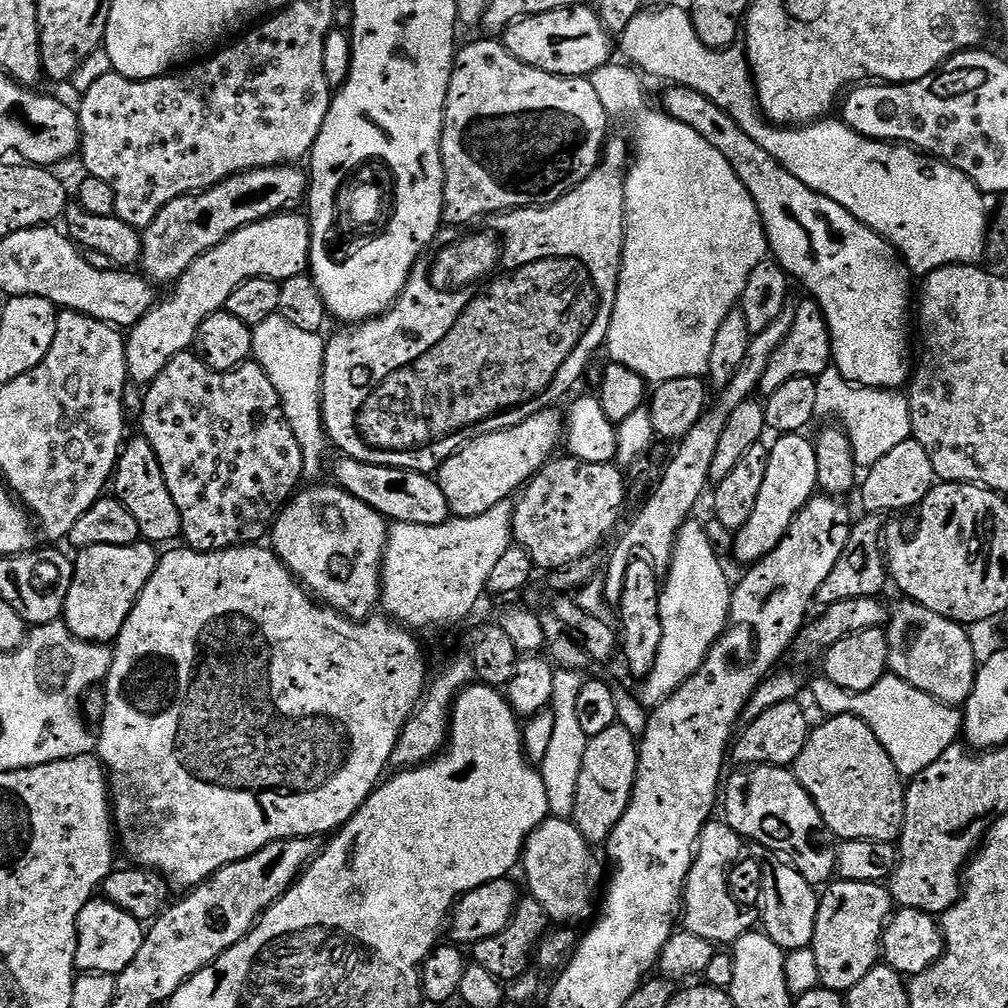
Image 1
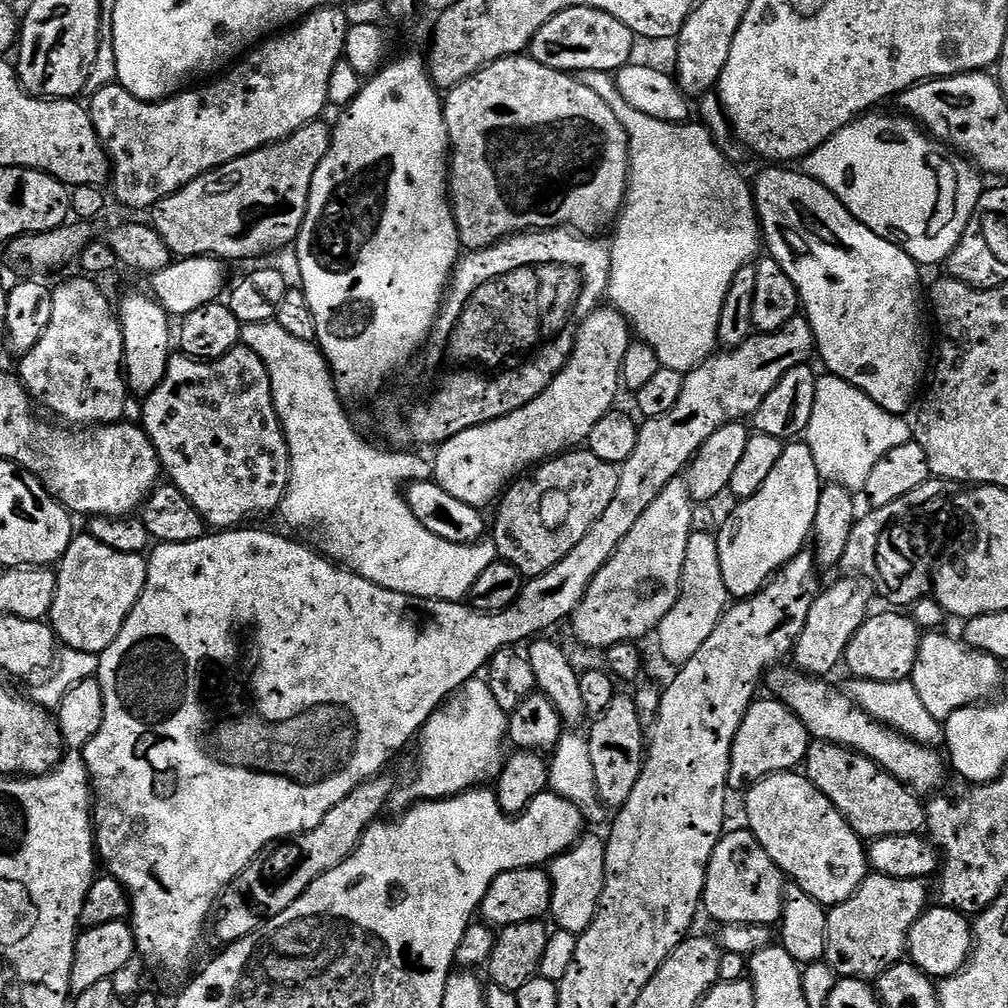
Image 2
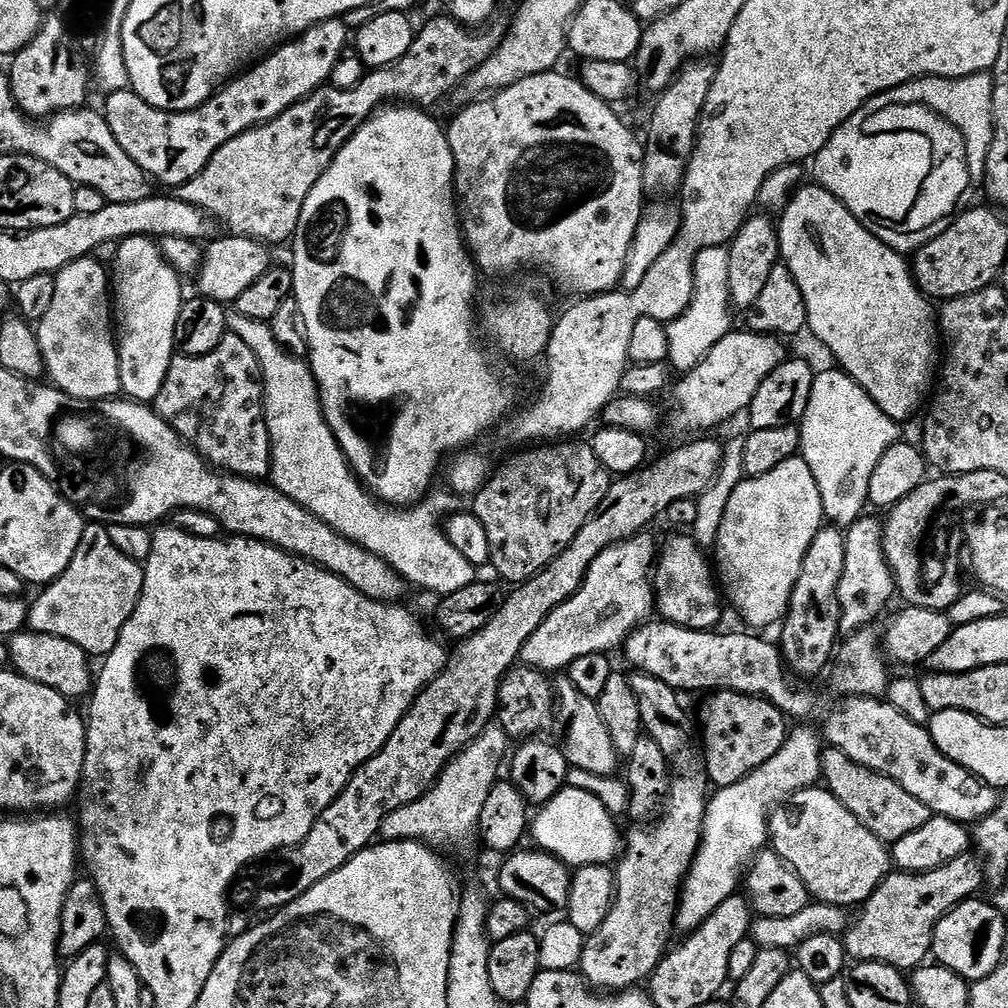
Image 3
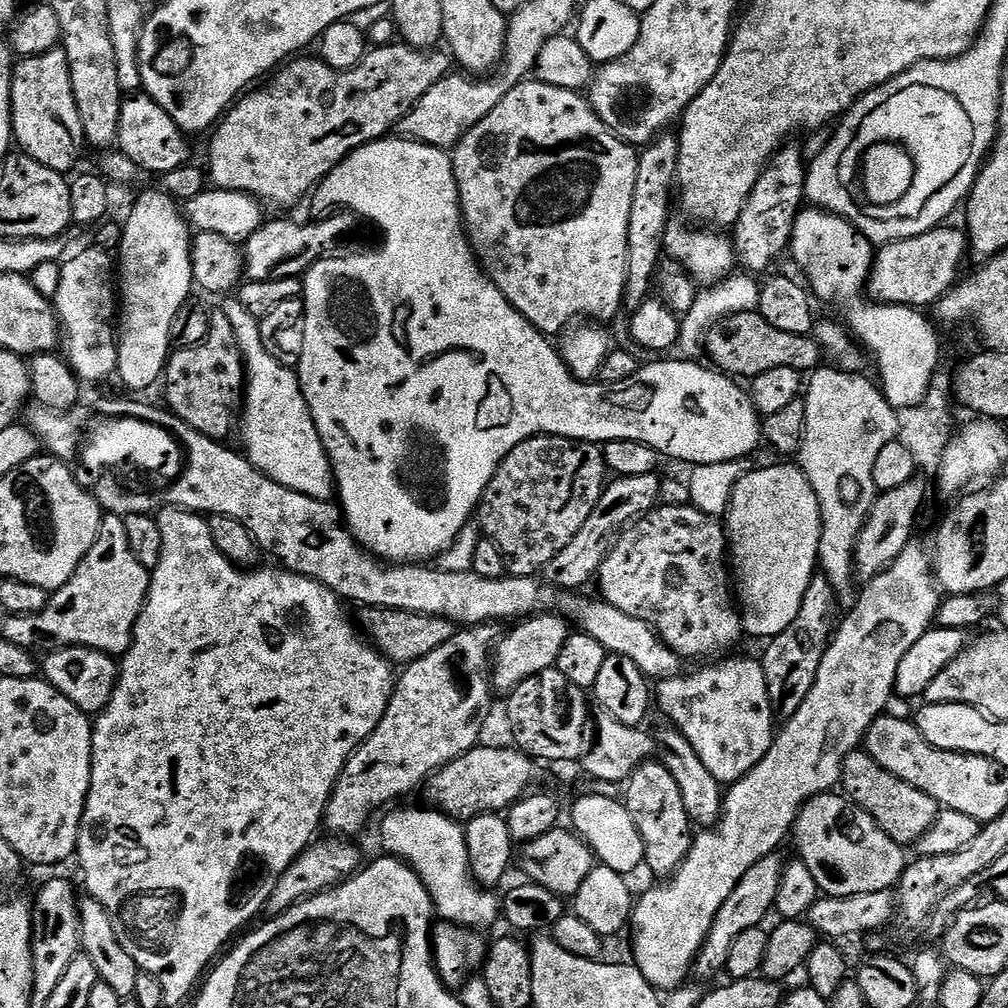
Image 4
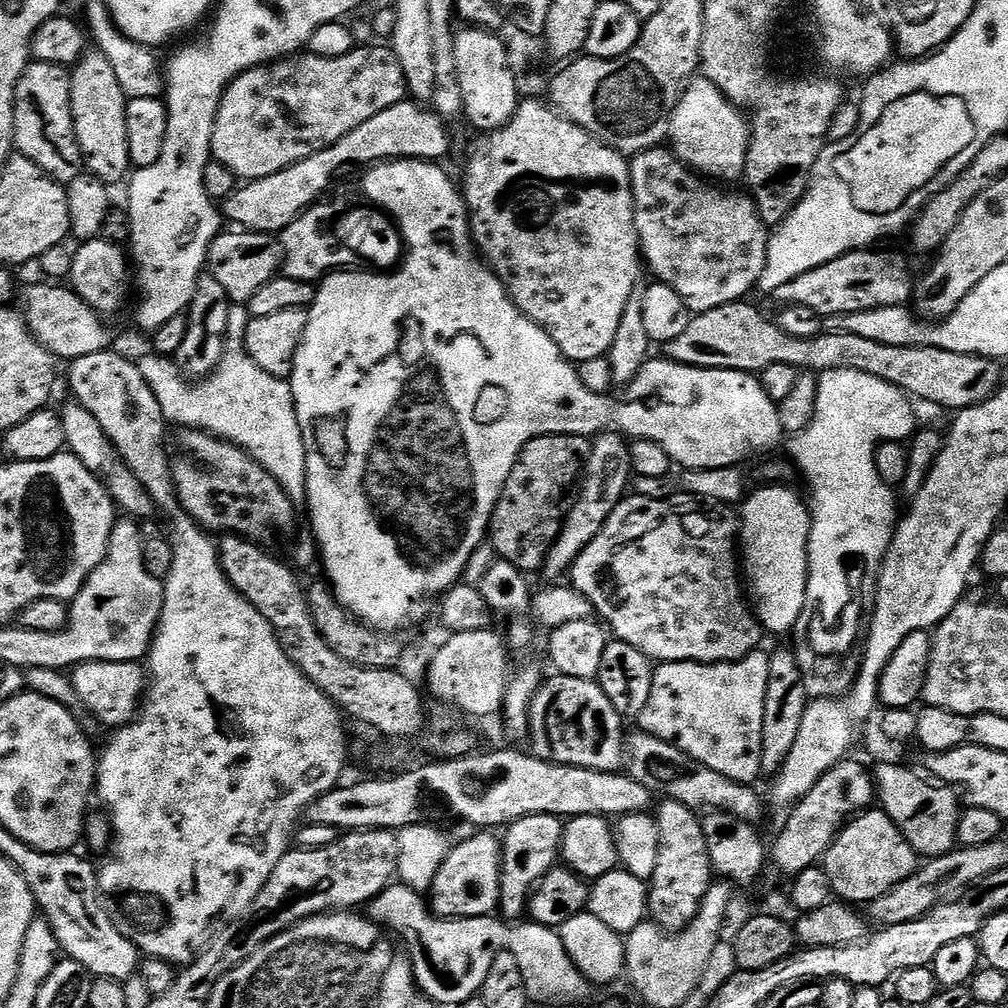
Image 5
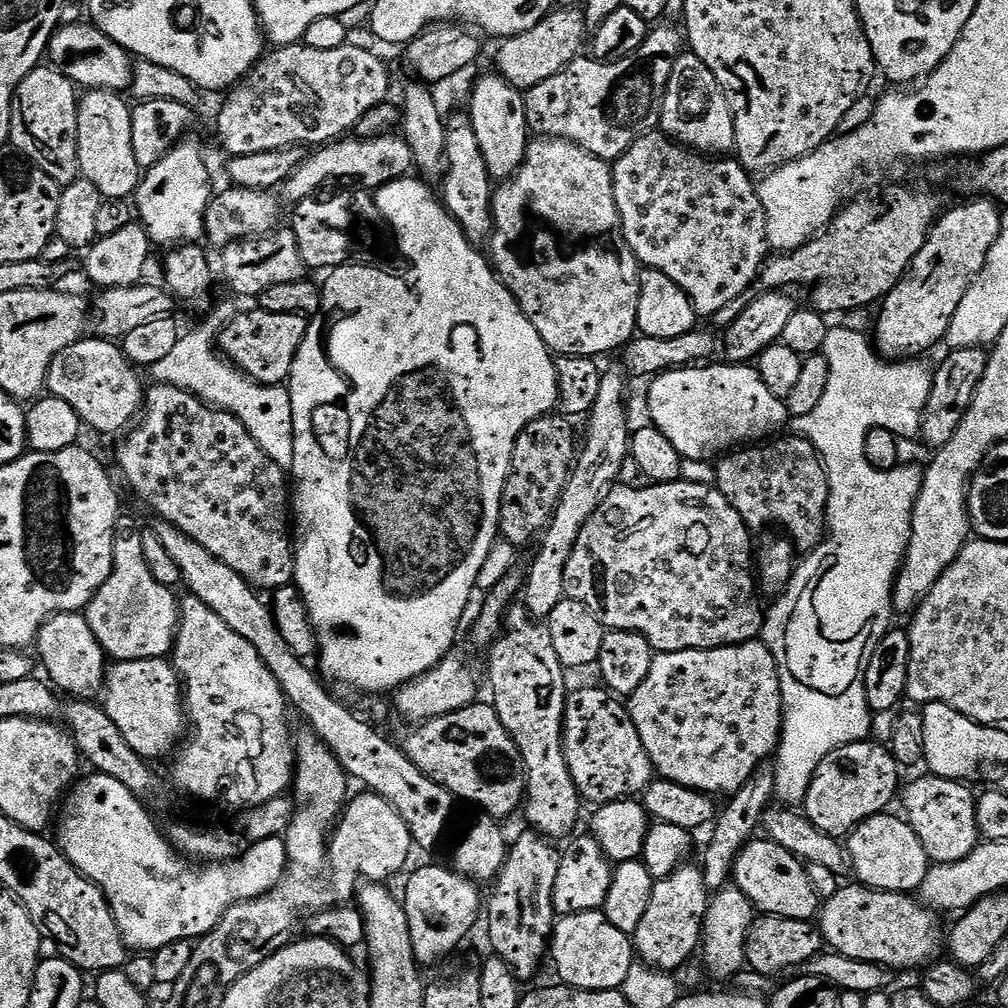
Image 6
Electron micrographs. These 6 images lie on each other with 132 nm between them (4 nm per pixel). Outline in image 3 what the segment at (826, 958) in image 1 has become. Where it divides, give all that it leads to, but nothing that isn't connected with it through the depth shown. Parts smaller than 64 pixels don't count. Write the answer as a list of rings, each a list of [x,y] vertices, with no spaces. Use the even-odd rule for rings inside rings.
[[[976,854],[959,856],[954,858],[954,862],[946,862],[946,866],[938,866],[929,872],[889,871],[888,877],[874,890],[874,894],[864,901],[859,909],[860,917],[857,920],[855,917],[843,933],[845,953],[856,962],[886,962],[901,970],[915,970],[932,956],[932,935],[940,919],[957,904],[973,899],[979,893],[976,891],[985,884],[984,865]]]

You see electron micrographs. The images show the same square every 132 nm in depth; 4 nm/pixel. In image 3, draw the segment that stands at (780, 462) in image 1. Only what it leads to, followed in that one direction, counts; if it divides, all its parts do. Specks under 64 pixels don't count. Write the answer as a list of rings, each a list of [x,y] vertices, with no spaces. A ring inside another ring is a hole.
[[[799,455],[782,462],[782,466],[774,466],[770,474],[750,476],[741,481],[740,485],[737,483],[733,487],[730,502],[726,502],[722,526],[714,545],[714,564],[727,603],[736,607],[737,614],[749,624],[745,624],[749,629],[764,630],[760,628],[768,628],[771,624],[779,625],[788,615],[788,603],[798,582],[806,550],[810,550],[810,542],[814,542],[814,534],[818,534],[826,517],[818,482],[814,482],[810,466],[806,466]]]

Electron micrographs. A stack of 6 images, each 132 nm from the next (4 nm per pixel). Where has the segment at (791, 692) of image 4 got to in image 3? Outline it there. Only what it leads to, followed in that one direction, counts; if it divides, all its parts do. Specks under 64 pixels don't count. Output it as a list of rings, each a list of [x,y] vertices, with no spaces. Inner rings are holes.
[[[821,526],[806,550],[798,582],[788,603],[788,615],[779,629],[778,647],[784,653],[785,665],[797,678],[816,676],[833,663],[841,639],[838,582],[842,582],[842,566],[846,566],[845,533],[836,526]]]

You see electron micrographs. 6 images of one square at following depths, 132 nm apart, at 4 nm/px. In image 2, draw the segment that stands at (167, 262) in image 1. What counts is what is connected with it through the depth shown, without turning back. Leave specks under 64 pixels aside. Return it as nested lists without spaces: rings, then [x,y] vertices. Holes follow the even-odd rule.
[[[323,119],[313,120],[297,132],[259,148],[247,152],[242,158],[234,158],[204,176],[194,178],[186,187],[162,198],[150,209],[150,223],[157,234],[166,242],[173,257],[214,256],[217,260],[248,260],[251,256],[262,256],[266,252],[276,252],[287,244],[297,243],[304,231],[304,219],[310,198],[310,186],[316,167],[326,158],[328,147],[332,145],[332,128],[324,125]]]

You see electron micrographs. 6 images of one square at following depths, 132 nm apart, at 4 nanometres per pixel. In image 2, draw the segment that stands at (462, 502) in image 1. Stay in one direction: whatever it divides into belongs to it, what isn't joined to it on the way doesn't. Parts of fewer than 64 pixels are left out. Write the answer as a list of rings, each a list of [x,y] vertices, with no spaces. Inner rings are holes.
[[[611,306],[597,308],[576,331],[568,365],[534,402],[526,402],[526,406],[494,422],[462,430],[462,434],[435,449],[436,461],[432,464],[435,483],[446,494],[458,498],[458,502],[484,510],[487,504],[495,505],[504,489],[533,466],[579,449],[587,441],[590,430],[598,426],[607,412],[613,411],[615,404],[612,403],[622,392],[622,358],[626,358],[626,350],[633,340],[630,325],[622,313]]]

